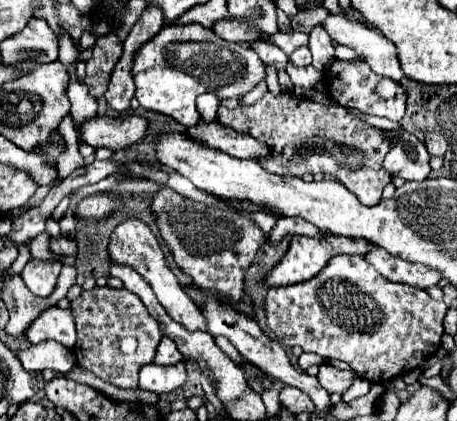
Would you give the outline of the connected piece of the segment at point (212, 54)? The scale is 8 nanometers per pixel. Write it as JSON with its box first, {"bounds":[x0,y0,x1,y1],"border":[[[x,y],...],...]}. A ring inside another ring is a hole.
{"bounds":[133,25,267,127],"border":[[[165,25],[149,43],[141,47],[141,53],[135,57],[133,65],[133,77],[135,77],[135,97],[143,109],[151,109],[157,113],[163,113],[183,127],[197,125],[197,109],[195,109],[195,97],[201,93],[215,93],[219,99],[239,99],[247,95],[257,83],[267,79],[267,65],[257,57],[257,53],[247,45],[237,45],[229,41],[221,41],[213,29],[205,29],[203,25]]]}

